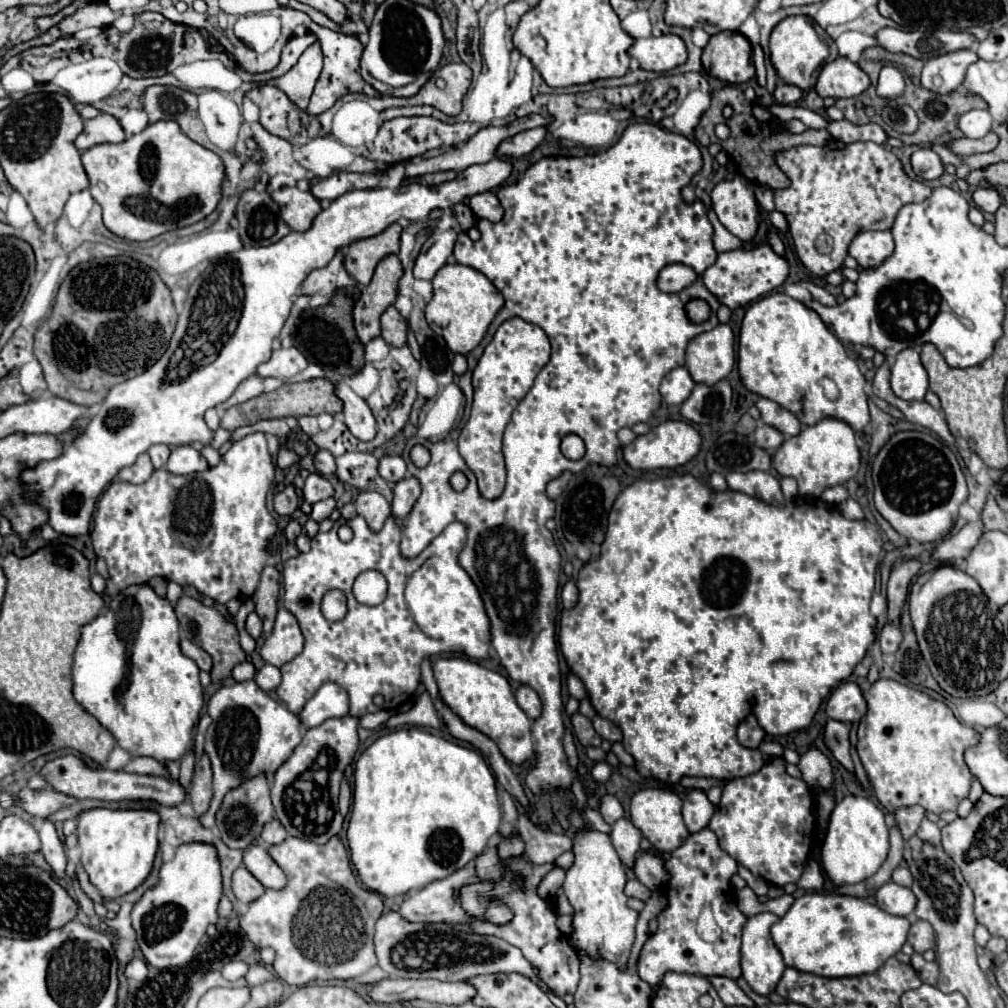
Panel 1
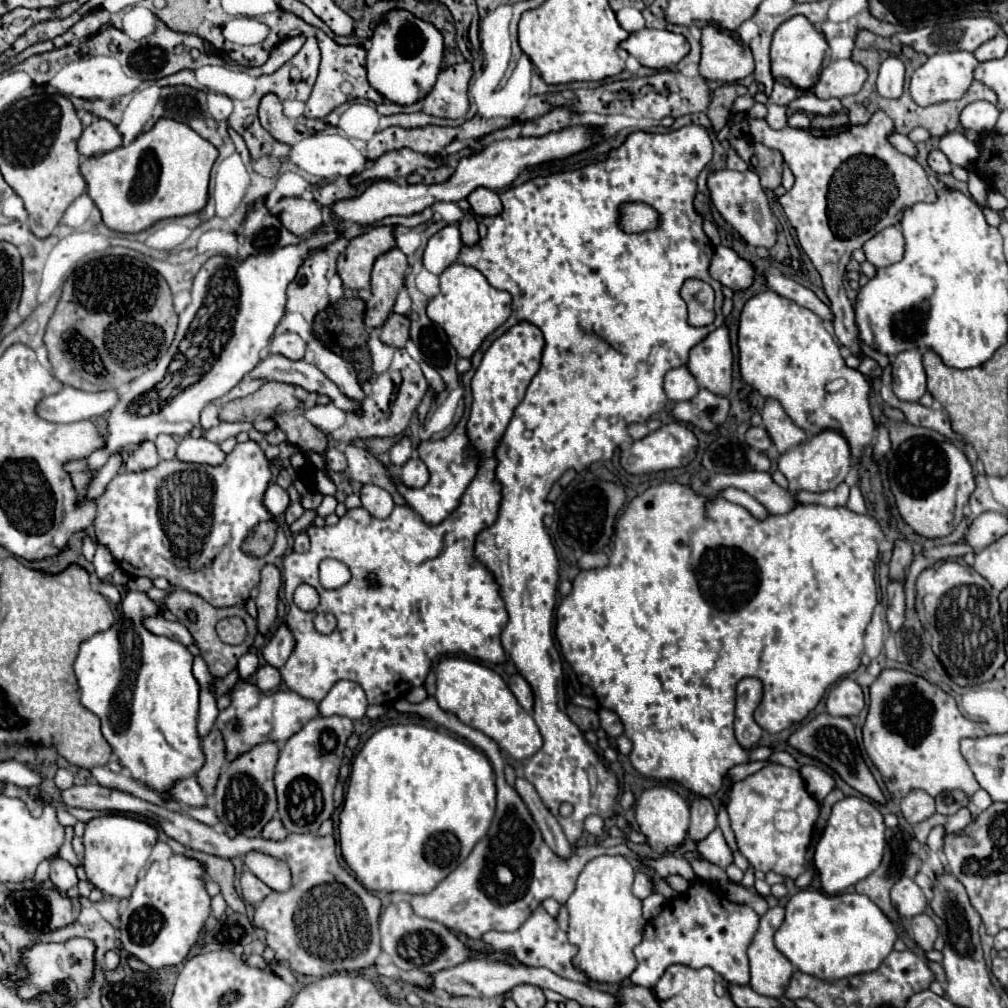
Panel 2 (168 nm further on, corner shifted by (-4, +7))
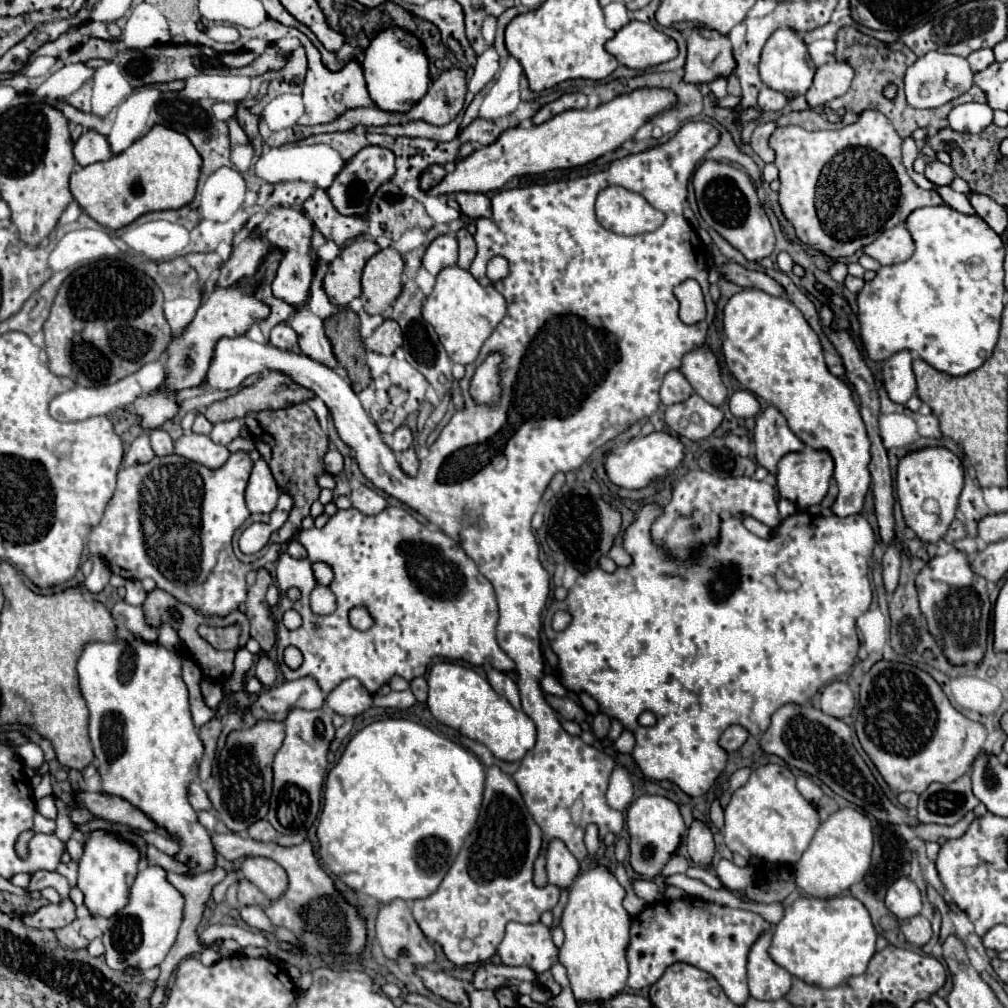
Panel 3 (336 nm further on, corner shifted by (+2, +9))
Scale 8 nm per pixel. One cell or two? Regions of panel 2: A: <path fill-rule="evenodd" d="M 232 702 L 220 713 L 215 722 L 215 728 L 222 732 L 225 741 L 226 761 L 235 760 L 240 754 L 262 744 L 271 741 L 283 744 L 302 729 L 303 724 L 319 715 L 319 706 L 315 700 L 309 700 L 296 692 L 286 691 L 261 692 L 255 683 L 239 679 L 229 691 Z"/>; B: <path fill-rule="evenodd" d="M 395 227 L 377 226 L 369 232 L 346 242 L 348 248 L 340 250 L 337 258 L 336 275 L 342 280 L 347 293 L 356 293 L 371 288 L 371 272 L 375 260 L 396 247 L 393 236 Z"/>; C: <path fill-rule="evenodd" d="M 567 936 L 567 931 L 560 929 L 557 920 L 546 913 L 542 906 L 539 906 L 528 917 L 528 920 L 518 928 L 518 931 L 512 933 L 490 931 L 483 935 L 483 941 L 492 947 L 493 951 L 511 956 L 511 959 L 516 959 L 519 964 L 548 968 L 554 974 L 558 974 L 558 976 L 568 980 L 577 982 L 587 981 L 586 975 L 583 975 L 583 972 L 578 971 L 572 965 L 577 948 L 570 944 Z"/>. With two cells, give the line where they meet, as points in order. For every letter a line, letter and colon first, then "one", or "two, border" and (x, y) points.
A: one
B: one
C: one

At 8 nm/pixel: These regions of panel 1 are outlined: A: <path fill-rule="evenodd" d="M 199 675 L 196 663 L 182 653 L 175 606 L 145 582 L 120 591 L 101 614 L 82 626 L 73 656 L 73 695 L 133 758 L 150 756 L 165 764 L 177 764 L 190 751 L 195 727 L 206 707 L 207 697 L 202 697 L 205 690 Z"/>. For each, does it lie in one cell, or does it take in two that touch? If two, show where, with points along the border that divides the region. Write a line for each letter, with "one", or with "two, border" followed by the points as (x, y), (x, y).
A: one

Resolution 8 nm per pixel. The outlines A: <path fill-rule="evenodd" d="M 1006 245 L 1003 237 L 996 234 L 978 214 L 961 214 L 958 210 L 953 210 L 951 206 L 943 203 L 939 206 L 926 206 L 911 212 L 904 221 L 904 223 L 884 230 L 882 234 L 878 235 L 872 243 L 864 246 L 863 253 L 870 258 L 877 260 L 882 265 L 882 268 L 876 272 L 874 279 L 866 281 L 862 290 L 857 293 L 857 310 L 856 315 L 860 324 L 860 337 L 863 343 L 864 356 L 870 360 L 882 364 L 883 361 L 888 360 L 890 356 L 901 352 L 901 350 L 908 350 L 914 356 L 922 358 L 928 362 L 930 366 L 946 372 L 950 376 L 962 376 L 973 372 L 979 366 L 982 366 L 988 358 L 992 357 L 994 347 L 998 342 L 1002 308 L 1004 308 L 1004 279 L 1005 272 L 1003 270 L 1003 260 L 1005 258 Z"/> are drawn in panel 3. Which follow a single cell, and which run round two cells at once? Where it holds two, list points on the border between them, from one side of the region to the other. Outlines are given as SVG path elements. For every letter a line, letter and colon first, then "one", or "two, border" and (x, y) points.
A: two, border (904, 223), (903, 225), (913, 242), (914, 248), (912, 253), (902, 261), (882, 265)

